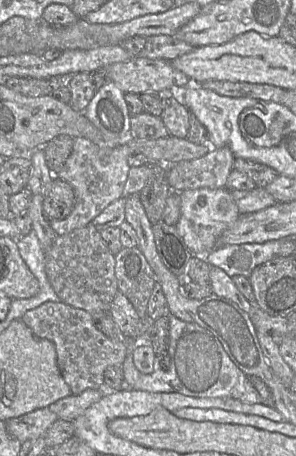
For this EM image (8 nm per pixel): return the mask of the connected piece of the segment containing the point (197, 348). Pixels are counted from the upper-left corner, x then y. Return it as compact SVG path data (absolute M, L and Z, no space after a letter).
M169 315L170 334L166 366L154 360L151 374L141 373L134 365L132 349L122 363L125 388L154 393L179 393L196 398L234 398L248 404L264 404L263 398L230 359L222 343L207 329Z

